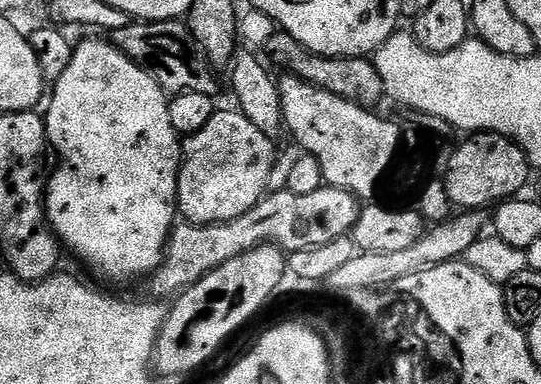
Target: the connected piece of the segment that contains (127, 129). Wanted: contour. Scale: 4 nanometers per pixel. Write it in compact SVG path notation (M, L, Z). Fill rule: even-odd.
M101 39L83 40L82 43L79 44L78 47L74 49L73 56L70 57L69 64L67 63L68 63L68 59L67 62L64 64L64 66L60 68L60 71L62 70L61 76L59 76L58 79L55 80L53 83L53 92L51 92L50 95L48 92L47 103L49 99L49 108L47 108L46 111L43 111L43 118L45 121L45 138L47 140L48 146L51 148L52 154L53 151L55 154L57 154L57 168L54 169L53 176L51 176L49 179L49 188L47 188L46 191L44 188L43 191L43 207L44 210L47 212L47 227L48 230L52 232L54 236L56 236L62 248L64 248L64 250L68 252L68 254L70 251L70 253L73 254L75 258L82 259L82 261L85 262L86 265L89 266L90 269L93 270L95 274L102 275L102 277L105 279L133 279L136 277L136 275L143 274L144 271L147 270L148 267L152 265L152 263L154 266L154 263L156 262L156 259L158 258L158 255L162 250L165 234L168 232L168 229L170 228L171 225L171 222L169 223L169 207L171 211L171 203L170 200L169 203L167 200L165 200L164 171L167 170L169 167L169 154L171 154L172 151L174 154L175 148L178 146L179 136L177 132L173 130L171 121L167 117L167 95L166 92L161 90L159 84L156 83L156 81L154 81L154 79L151 78L151 76L149 76L139 64L132 63L132 61L129 60L129 58L126 57L124 54L122 54L122 52L118 50L117 47L113 46L112 42L106 40L105 43Z

